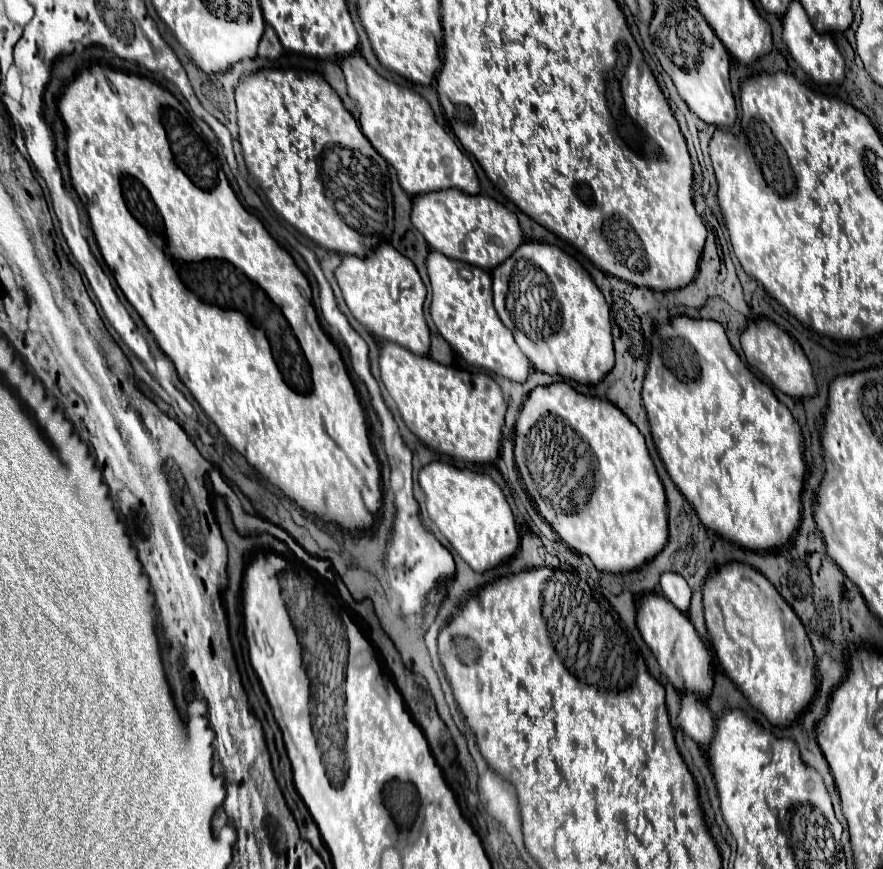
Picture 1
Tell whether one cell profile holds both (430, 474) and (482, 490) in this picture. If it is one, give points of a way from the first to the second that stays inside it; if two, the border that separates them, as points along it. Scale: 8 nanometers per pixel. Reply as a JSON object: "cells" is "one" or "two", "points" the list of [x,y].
{"cells":"one","points":[[458,480]]}

